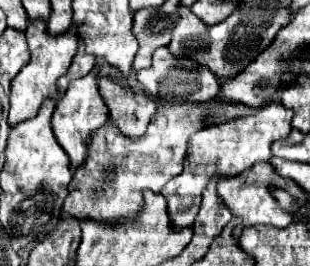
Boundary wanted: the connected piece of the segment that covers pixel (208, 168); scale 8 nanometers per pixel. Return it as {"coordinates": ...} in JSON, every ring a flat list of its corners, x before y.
{"coordinates":[[270,101,268,105,260,107,254,115,244,115,220,125,212,125,208,129,196,131,190,137,190,147,186,155,186,167,180,175,170,179,164,189,160,191,168,201,168,213,176,229,190,227,194,223,194,217,200,207,202,191,206,189,206,183,214,179,218,173,220,177,232,177,246,169,250,169,258,161,270,161,272,159,272,143,286,139,292,131,292,117,294,111,286,109,280,101]]}

